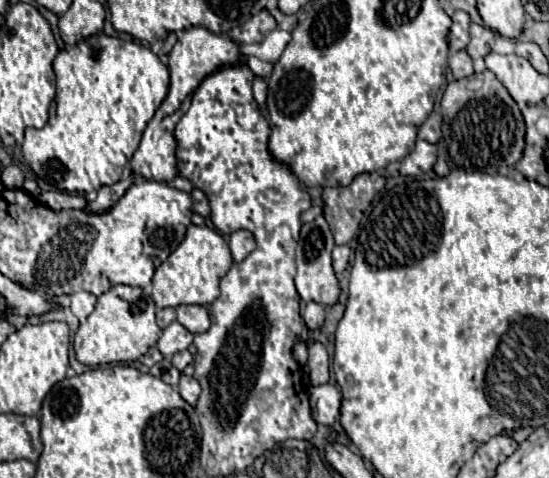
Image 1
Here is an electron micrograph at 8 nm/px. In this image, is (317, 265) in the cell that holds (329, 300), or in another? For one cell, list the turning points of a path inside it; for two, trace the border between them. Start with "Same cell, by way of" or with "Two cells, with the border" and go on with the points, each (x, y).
Same cell, by way of (327, 285), (315, 278)

